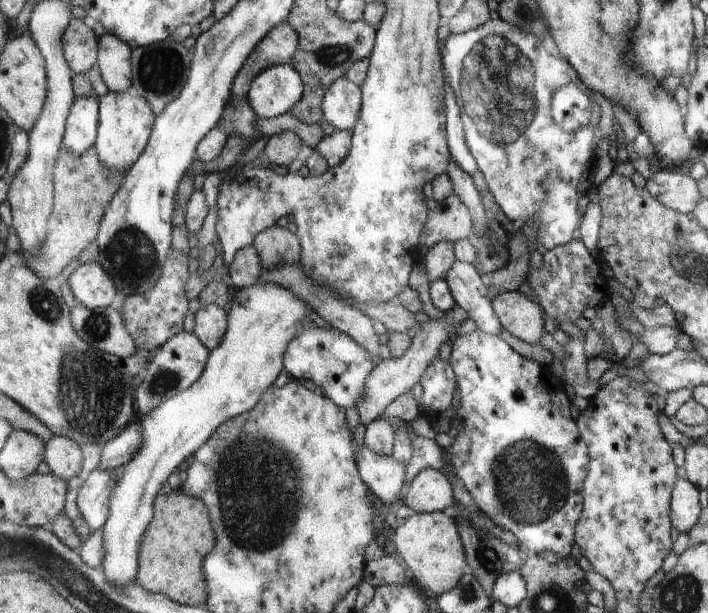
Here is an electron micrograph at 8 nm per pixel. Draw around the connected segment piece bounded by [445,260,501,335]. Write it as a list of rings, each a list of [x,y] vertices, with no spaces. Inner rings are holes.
[[[455,260],[453,268],[445,277],[446,282],[456,306],[466,311],[466,314],[474,320],[477,329],[489,335],[498,335],[501,321],[496,316],[493,304],[490,304],[490,300],[484,296],[486,288],[478,272],[472,268],[473,264]]]

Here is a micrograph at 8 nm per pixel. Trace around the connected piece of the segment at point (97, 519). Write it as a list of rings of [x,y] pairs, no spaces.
[[[96,468],[86,478],[80,491],[79,506],[86,518],[90,532],[96,532],[109,520],[110,496],[114,494],[116,481],[110,470]]]

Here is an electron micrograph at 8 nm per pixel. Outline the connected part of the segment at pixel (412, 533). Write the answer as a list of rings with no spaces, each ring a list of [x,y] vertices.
[[[449,512],[414,513],[392,532],[390,541],[394,541],[400,558],[412,570],[414,581],[421,588],[438,596],[458,585],[464,574],[466,556],[458,528]]]

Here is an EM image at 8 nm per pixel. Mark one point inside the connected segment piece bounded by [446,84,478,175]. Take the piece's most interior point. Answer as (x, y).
(457, 149)

